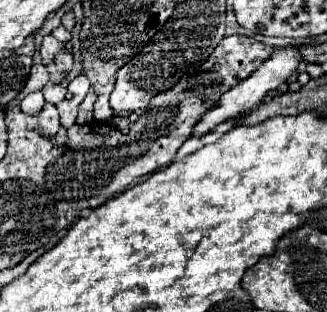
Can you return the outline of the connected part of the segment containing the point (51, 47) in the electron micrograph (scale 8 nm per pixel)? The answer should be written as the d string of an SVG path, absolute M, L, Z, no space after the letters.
M45 36L45 38L43 38L43 44L41 44L41 62L43 62L43 64L51 64L53 58L55 58L55 54L61 52L63 48L65 48L63 42L55 40L53 36Z

